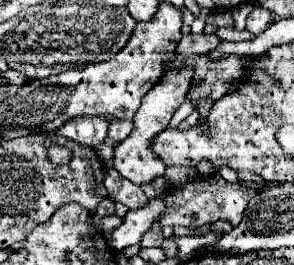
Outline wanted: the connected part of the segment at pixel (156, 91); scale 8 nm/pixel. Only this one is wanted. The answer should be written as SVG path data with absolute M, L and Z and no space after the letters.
M169 70L169 74L163 74L159 84L155 84L149 90L149 94L145 94L141 108L137 110L137 114L133 118L133 122L135 122L133 134L129 138L125 138L123 142L119 142L115 148L115 154L113 154L113 168L129 182L141 186L145 182L155 180L157 176L163 176L165 164L153 154L149 144L161 130L165 130L169 126L173 112L185 102L185 94L189 90L191 78L193 78L193 70Z

